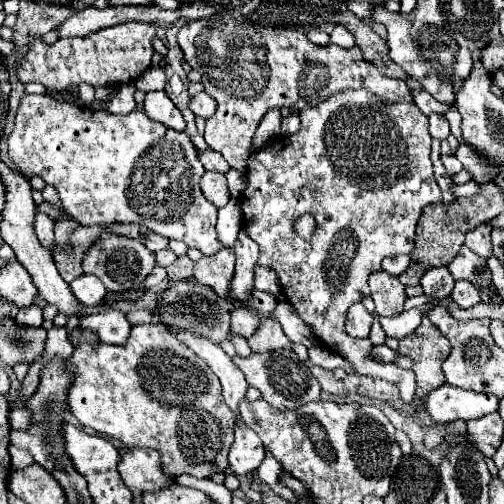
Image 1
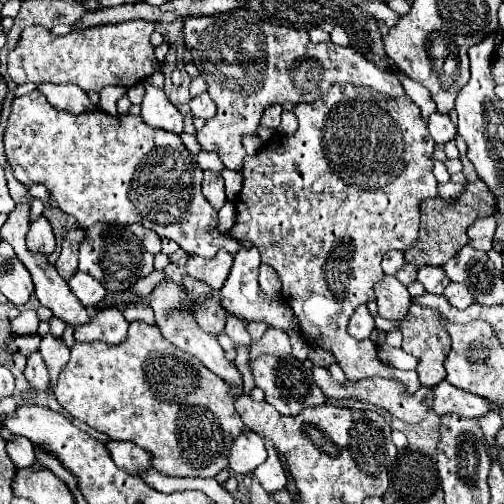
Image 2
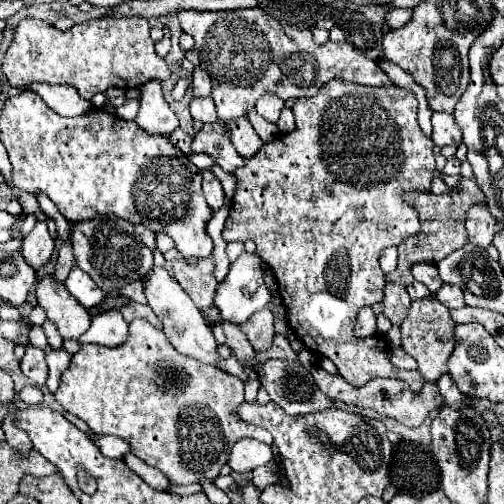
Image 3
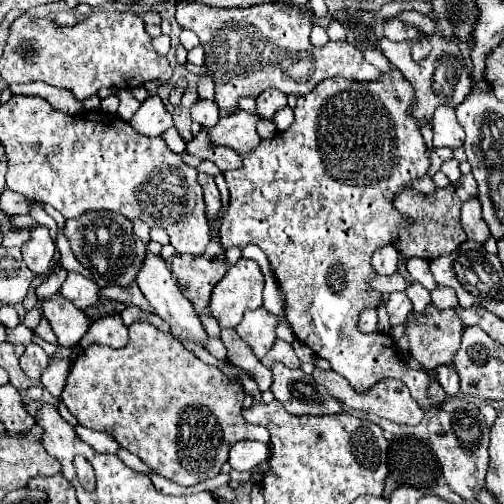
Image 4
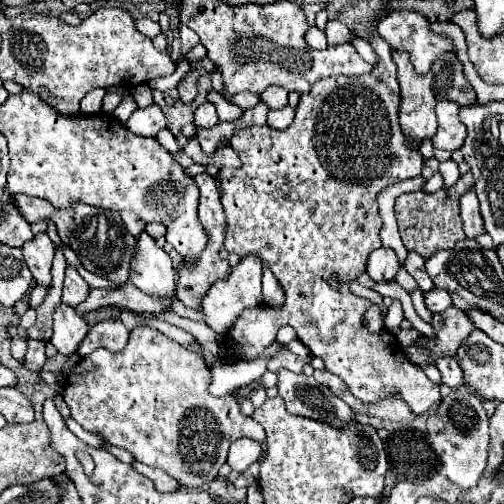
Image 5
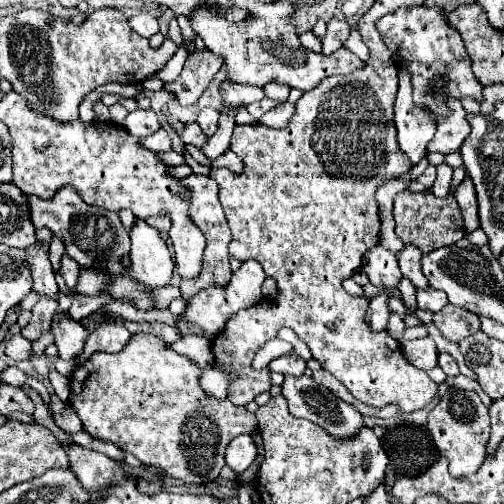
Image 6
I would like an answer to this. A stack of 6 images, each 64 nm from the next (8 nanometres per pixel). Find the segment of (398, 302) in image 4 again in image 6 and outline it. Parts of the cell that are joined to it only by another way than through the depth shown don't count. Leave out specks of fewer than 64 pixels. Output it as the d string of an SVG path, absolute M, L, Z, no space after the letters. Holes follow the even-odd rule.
M392 314L390 316L390 322L388 322L388 334L394 338L394 340L400 340L402 338L402 334L404 334L404 322L402 322L402 318L398 316L398 314Z

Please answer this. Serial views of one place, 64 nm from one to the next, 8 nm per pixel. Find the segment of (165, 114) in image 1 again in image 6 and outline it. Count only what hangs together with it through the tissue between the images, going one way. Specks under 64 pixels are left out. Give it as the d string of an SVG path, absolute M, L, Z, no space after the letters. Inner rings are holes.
M134 110L124 118L122 128L136 138L144 138L154 134L160 128L160 122L152 110Z

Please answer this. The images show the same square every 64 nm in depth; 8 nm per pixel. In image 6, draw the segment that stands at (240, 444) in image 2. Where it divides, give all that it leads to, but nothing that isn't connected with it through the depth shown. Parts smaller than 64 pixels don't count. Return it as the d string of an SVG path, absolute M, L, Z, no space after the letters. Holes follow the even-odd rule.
M242 434L242 436L236 436L228 444L228 448L226 448L226 464L236 474L242 474L254 462L256 454L258 454L258 448L256 448L254 440L248 434Z

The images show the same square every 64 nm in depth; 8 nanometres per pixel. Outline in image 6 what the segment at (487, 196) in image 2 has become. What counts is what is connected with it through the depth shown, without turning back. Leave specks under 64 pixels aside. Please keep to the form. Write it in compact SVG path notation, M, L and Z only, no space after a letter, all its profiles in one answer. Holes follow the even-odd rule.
M404 190L394 198L392 214L394 214L394 222L396 222L396 236L404 244L414 244L424 254L436 250L436 248L442 248L442 246L452 246L466 236L460 208L458 208L452 194L446 198L438 198L432 192L408 192L408 190Z

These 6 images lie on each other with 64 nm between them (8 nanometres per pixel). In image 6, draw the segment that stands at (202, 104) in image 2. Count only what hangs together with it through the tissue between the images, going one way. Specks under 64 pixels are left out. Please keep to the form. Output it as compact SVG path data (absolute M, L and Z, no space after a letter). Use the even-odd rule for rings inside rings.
M204 108L198 114L198 126L202 128L202 132L206 136L214 136L216 128L218 128L218 112L212 108Z

